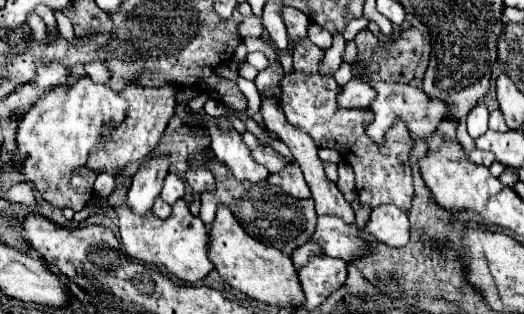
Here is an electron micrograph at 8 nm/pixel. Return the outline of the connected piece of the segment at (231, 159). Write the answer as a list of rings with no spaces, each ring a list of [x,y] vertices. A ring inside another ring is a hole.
[[[208,123],[208,131],[210,131],[210,139],[212,139],[210,147],[212,147],[216,159],[222,161],[224,165],[228,165],[236,179],[262,181],[268,177],[268,169],[264,165],[254,163],[254,159],[250,157],[250,149],[240,139],[240,133],[236,133],[234,129],[220,131],[220,127],[216,127],[216,123]]]

